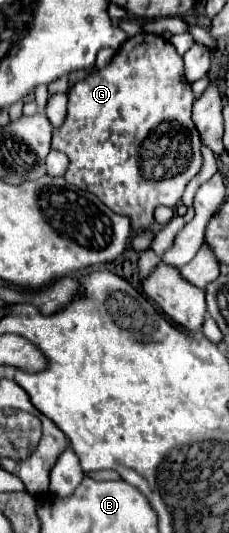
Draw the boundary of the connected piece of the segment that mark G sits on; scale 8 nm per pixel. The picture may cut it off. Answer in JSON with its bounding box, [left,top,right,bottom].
[53,33,201,231]

